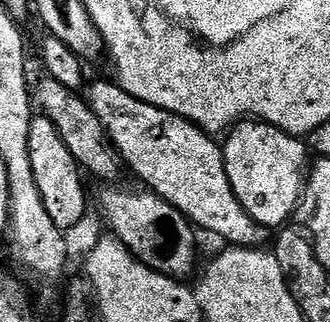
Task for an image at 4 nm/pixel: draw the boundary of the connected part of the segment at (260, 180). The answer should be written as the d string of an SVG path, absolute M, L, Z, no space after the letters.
M252 118L235 124L228 136L222 145L224 166L239 204L257 224L270 230L284 227L296 213L304 191L304 178L309 164L306 143L265 121Z

